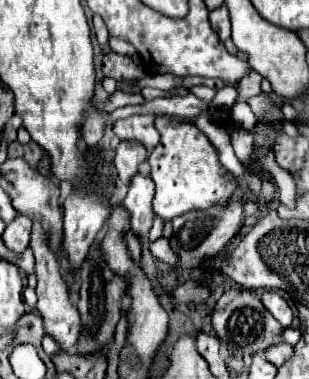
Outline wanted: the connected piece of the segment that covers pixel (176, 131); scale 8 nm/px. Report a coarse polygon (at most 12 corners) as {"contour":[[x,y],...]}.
{"contour":[[155,117],[153,211],[171,221],[235,185],[193,123]]}

